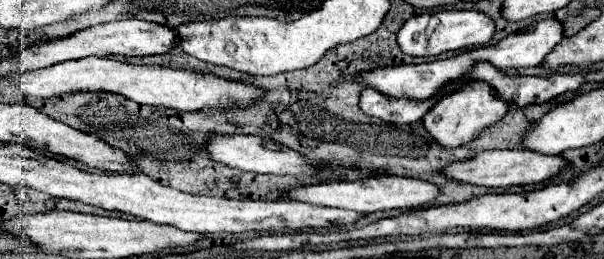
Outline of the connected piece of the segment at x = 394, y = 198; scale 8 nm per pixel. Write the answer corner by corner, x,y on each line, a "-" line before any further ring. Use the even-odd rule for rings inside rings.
380,176
380,178
368,178
358,182
318,182
318,184
306,184
288,188
282,192
282,200
292,202
306,202
314,206
328,206
328,208
344,208
344,210
356,210
356,212
376,212
376,210
390,210
390,208
418,208
428,202
434,202
438,196
438,188
426,180
418,178
402,178
402,176

